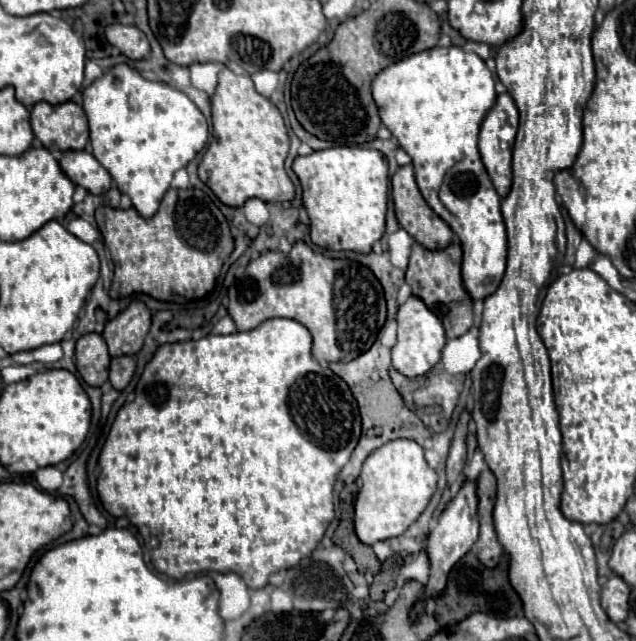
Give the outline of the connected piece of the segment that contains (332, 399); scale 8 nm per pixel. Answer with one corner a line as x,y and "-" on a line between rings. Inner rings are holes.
269,318
261,326
249,332
235,332
227,336
209,334
201,340
163,344
155,352
153,360
145,366
141,380
135,388
135,400
125,404
107,436
107,442
99,456
101,478
97,480
97,492
105,510
113,516
127,516
145,540
145,548
151,552
151,562
157,572
175,580
185,574
197,572
235,572
249,588
265,588
269,576
299,564
299,560
311,556
321,542
329,522
335,516
333,484
341,468
349,462
361,436
361,416
357,402
347,386
335,372
315,362
311,356
309,330
291,318

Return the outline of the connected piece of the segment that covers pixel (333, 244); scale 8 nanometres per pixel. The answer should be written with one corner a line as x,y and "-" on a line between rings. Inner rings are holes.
359,145
333,146
327,150
317,150
309,156
297,156
293,170
303,186
303,204
311,220
311,240
321,248
331,250
353,250
371,252
373,242
385,234
385,214
387,214
387,160
379,150
369,150

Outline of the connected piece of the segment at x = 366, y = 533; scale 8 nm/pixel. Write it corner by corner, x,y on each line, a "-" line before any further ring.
391,440
377,448
365,460
361,480
363,488
355,502
355,532
363,544
403,534
421,516
437,488
437,472
425,462
423,448
415,440

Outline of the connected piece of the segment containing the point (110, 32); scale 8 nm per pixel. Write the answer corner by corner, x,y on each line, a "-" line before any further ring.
111,24
105,32
109,44
119,48
129,60
141,60
151,52
147,36
137,26
123,26

